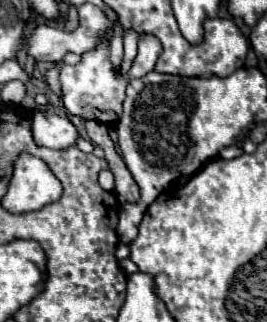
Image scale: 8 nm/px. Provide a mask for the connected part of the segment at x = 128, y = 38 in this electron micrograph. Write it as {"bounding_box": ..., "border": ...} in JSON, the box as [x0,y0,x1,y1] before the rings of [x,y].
{"bounding_box":[121,29,138,71],"border":[[[128,29],[123,38],[124,57],[121,63],[122,71],[128,71],[130,69],[132,61],[137,54],[137,43],[138,35],[136,35],[136,31]]]}

